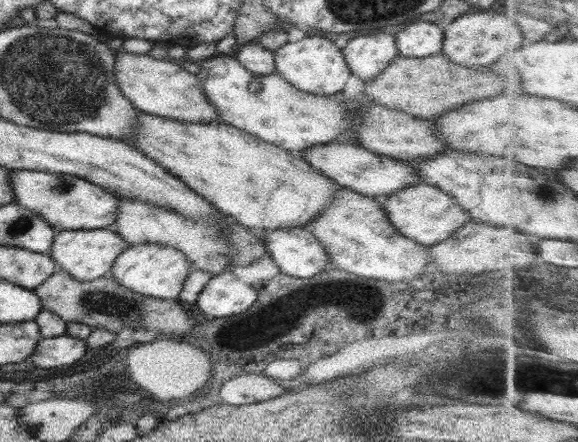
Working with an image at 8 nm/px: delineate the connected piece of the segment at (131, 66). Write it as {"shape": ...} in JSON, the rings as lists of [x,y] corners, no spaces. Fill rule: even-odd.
{"shape":[[[127,51],[115,56],[115,78],[119,89],[139,112],[180,122],[221,122],[218,121],[218,111],[206,98],[197,75],[185,70],[180,61],[160,60],[147,53]]]}

